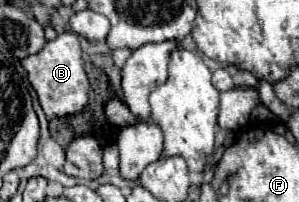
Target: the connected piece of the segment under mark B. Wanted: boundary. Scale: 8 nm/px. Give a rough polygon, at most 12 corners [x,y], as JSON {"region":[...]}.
{"region":[[63,32],[23,60],[47,118],[83,110],[79,38]]}

